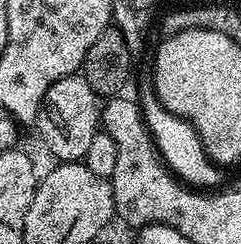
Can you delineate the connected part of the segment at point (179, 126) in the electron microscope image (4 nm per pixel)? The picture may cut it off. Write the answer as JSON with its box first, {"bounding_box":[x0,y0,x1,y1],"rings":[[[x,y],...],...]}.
{"bounding_box":[138,61,223,190],"rings":[[[151,61],[139,63],[138,66],[138,103],[144,112],[144,121],[146,121],[148,130],[152,135],[152,139],[159,150],[161,159],[169,167],[169,171],[185,185],[198,190],[212,190],[219,187],[222,180],[223,172],[219,165],[212,163],[208,159],[208,153],[201,144],[201,140],[197,136],[197,132],[185,122],[184,119],[178,118],[174,114],[170,114],[158,99],[155,90],[154,66]]]}

